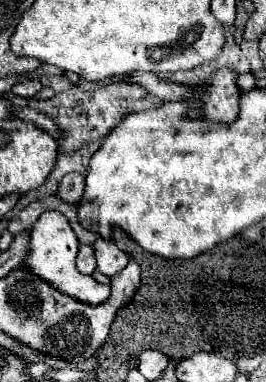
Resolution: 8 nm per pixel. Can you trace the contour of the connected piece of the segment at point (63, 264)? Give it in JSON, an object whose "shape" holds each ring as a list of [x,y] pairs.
{"shape":[[[45,211],[45,215],[41,215],[31,229],[31,253],[25,259],[25,265],[35,275],[45,279],[47,283],[53,283],[53,287],[59,287],[59,291],[65,291],[67,295],[73,295],[73,297],[81,299],[83,303],[99,305],[109,299],[111,287],[101,285],[93,277],[81,275],[75,269],[75,253],[77,251],[79,251],[79,241],[77,241],[75,231],[67,223],[65,215],[61,215],[61,211]]]}

